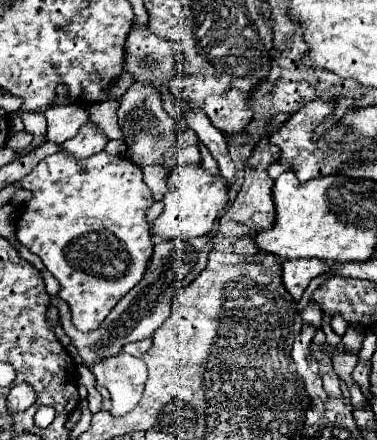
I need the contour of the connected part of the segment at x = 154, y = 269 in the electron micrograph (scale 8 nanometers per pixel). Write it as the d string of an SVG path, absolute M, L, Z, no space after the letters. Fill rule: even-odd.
M206 236L204 238L192 238L190 244L186 244L184 240L158 242L144 278L112 308L112 312L102 322L102 326L98 330L92 330L92 332L76 330L70 316L68 316L68 310L64 310L64 300L60 300L58 296L50 296L50 306L54 306L60 312L62 328L70 336L72 344L78 348L80 356L84 358L84 364L90 366L96 360L102 360L106 356L114 356L128 342L150 338L152 332L168 318L170 302L174 300L174 296L182 288L186 288L200 274L200 270L206 266L210 248L212 248L212 242Z

